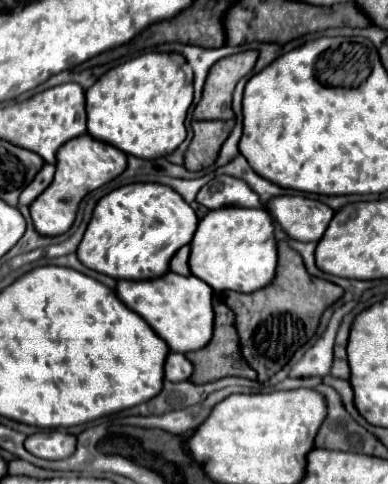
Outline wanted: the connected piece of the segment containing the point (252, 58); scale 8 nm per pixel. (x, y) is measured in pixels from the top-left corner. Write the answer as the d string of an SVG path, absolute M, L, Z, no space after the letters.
M257 50L239 52L227 58L221 58L211 70L205 80L203 98L195 106L193 118L195 120L229 120L233 118L231 110L231 94L237 82L249 74L259 58Z

